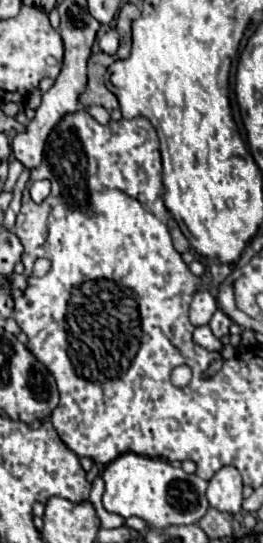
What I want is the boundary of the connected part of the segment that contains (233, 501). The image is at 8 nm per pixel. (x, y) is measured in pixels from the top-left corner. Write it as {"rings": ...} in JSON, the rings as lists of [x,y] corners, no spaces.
{"rings":[[[225,466],[209,480],[207,500],[215,510],[239,514],[241,502],[243,502],[241,490],[243,490],[243,484],[241,484],[239,472],[233,466]]]}

